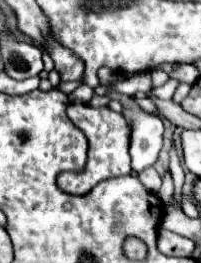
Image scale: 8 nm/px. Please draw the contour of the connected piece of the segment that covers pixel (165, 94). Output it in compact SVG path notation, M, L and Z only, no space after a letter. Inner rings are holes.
M167 80L161 88L153 88L153 94L157 96L157 98L163 98L163 100L169 100L171 96L173 96L173 92L175 92L175 88L177 88L177 82L175 80Z

